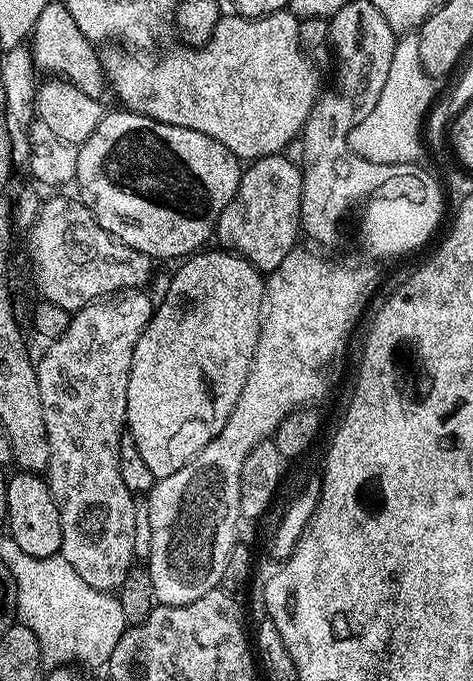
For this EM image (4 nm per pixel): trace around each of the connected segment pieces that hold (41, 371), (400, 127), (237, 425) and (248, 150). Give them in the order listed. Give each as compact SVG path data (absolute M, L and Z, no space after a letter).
M129 290L118 292L114 296L102 300L95 300L92 304L87 304L77 312L71 313L66 330L47 345L44 357L35 361L36 377L38 378L38 390L42 394L42 418L46 418L46 438L50 446L50 462L46 479L48 487L52 490L52 497L56 499L58 514L60 515L60 525L62 526L62 546L60 555L78 570L82 577L82 582L94 586L94 590L99 592L115 593L126 582L126 574L134 567L134 494L122 482L122 474L118 470L118 458L120 457L120 440L126 435L126 425L128 422L128 411L126 410L126 390L130 382L130 362L134 358L134 346L138 346L138 338L146 330L146 326L152 320L154 311L154 300L147 296L144 290Z
M404 34L397 39L394 46L394 58L390 61L390 71L386 77L386 86L382 86L382 95L378 97L374 110L353 126L360 136L368 136L368 128L380 128L380 136L384 136L384 156L380 152L368 152L364 148L364 155L375 164L411 164L419 161L422 154L422 129L425 117L434 101L432 92L433 77L422 66L422 58L418 54L418 39L415 35Z
M294 250L278 266L278 270L267 273L264 285L264 305L260 311L260 337L258 338L258 350L254 354L254 362L250 366L250 374L246 378L246 386L242 386L242 394L226 422L226 426L215 436L212 441L200 451L189 464L182 466L182 470L174 470L166 478L156 481L156 485L151 492L147 493L146 499L150 510L150 554L146 557L146 567L150 574L150 582L154 582L154 594L161 604L173 604L182 606L186 602L194 602L194 598L202 598L212 588L220 587L222 572L226 569L227 560L231 556L238 543L236 531L242 525L240 514L240 471L242 462L253 452L262 440L269 439L275 433L276 427L298 408L315 405L315 400L320 400L328 392L328 383L332 380L332 363L336 360L336 355L344 348L344 343L348 340L348 335L352 332L352 327L356 324L356 319L364 312L364 307L368 304L368 299L372 296L372 291L376 288L376 276L368 268L343 268L340 264L335 264L332 260L323 260L320 256L315 256L312 252L300 252Z
M291 10L271 12L265 16L246 17L239 14L221 15L210 39L200 48L177 46L169 56L157 64L139 64L120 52L103 57L107 83L121 100L123 107L139 116L149 116L163 124L198 130L222 142L241 162L259 160L261 156L274 156L304 131L304 124L312 107L322 95L320 76L308 61L298 38L300 20Z

